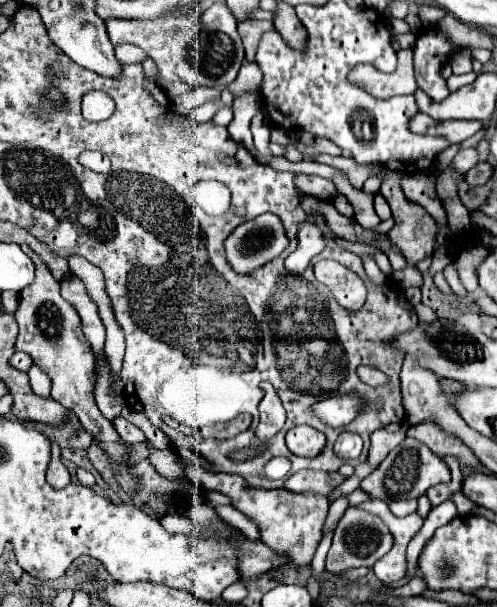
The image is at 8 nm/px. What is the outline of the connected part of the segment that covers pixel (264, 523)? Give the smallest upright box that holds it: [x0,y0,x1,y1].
[180,459,326,567]

